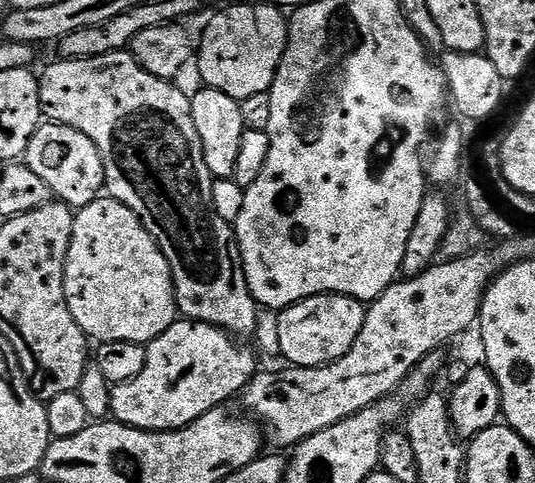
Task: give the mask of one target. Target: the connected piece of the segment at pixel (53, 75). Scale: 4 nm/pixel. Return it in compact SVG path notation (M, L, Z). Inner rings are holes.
M119 51L116 53L105 53L95 57L85 57L79 61L73 59L58 59L55 65L47 67L43 73L40 73L38 90L40 91L40 103L42 104L42 116L47 122L56 125L67 125L92 139L96 143L96 151L104 159L104 175L106 176L105 192L114 200L124 203L135 213L144 223L146 230L154 236L156 243L164 251L164 259L168 259L170 274L174 276L174 291L176 294L176 309L183 318L193 322L208 323L217 329L223 329L238 339L250 337L254 333L254 328L258 325L258 312L260 306L250 293L250 288L246 282L246 276L242 270L242 260L240 251L236 244L233 225L224 223L220 215L212 207L212 187L216 178L208 171L208 163L204 163L204 151L200 143L200 135L196 135L196 123L192 123L192 107L190 106L190 97L182 89L177 89L173 80L157 78L156 75L149 74L143 66L135 59L130 51Z

